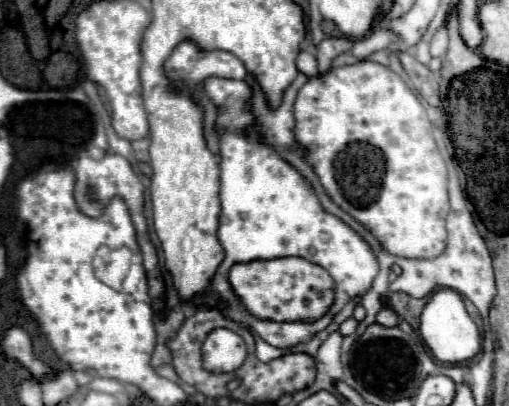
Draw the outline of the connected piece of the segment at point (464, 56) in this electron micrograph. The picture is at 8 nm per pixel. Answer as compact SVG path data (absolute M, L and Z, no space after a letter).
M448 23L448 35L450 35L448 55L444 59L444 67L442 67L442 73L440 73L446 81L450 81L458 75L464 75L470 69L476 69L484 63L482 57L476 57L476 53L466 47L462 37L458 35L458 25Z

